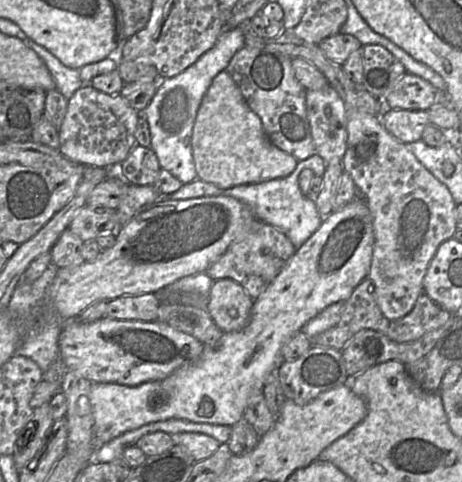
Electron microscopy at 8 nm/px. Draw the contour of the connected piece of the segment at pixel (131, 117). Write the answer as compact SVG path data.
M84 84L68 100L67 111L58 130L59 152L68 160L106 169L117 169L136 146L135 130L141 113L134 110L121 96L108 95L96 90L90 84Z

